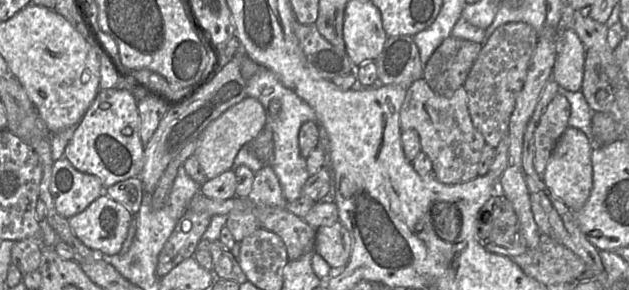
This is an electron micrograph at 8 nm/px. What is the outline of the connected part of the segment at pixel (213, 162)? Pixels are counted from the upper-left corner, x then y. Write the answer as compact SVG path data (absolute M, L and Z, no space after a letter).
M247 96L209 123L199 135L194 152L207 180L231 170L240 148L260 133L265 127L265 122L266 114L262 104L257 99Z

